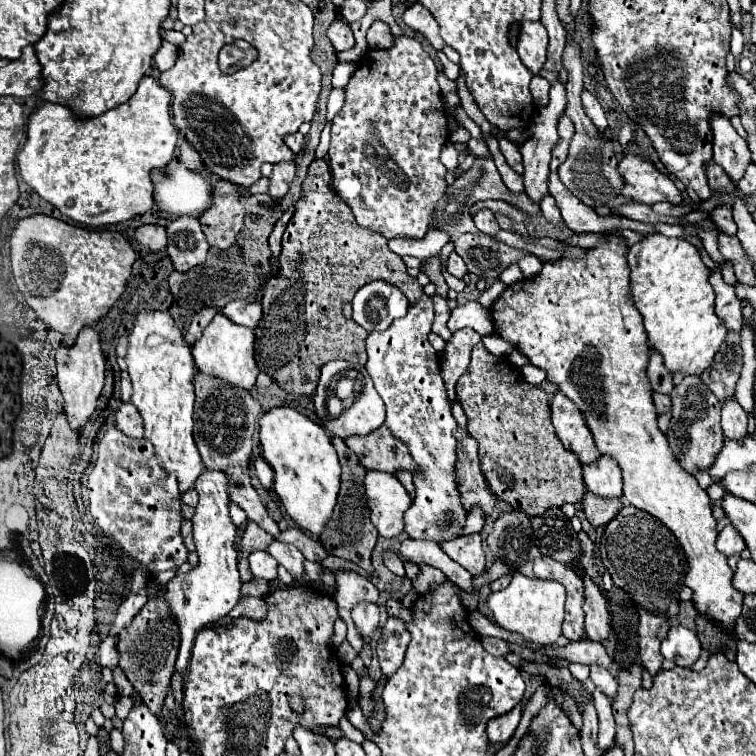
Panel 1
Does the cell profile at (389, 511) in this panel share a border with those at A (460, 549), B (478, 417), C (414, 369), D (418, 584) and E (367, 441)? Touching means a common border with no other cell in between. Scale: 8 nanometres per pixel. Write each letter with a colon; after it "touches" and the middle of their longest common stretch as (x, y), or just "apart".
A: apart
B: apart
C: touches (403, 516)
D: apart
E: touches (382, 471)

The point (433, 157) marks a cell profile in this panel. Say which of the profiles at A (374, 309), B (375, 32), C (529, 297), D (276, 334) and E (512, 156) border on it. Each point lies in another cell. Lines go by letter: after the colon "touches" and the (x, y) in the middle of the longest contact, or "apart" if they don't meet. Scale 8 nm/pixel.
A: apart
B: touches (384, 48)
C: apart
D: touches (351, 209)
E: apart

